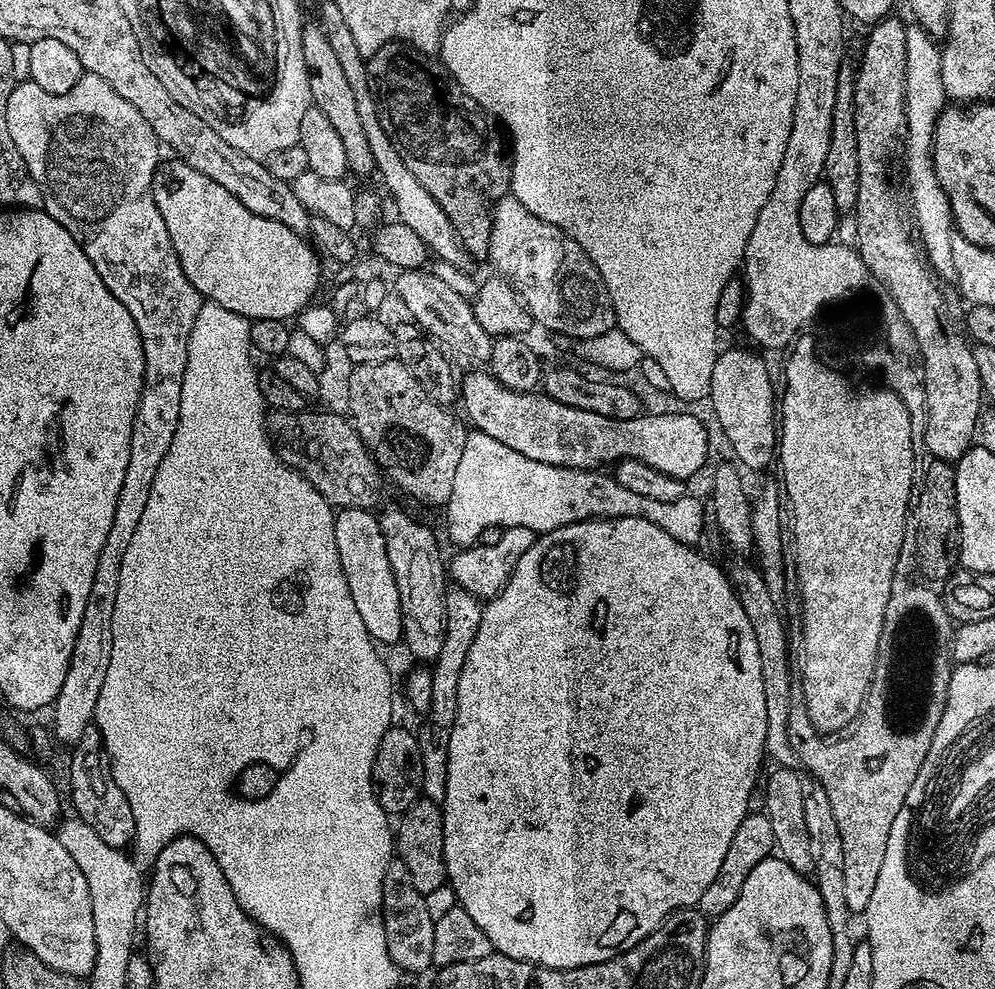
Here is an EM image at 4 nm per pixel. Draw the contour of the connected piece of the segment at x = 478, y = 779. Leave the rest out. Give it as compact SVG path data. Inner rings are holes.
M635 516L635 517L634 517L634 518L618 518L618 519L617 519L617 520L597 520L597 519L595 519L595 520L583 520L583 521L582 521L582 522L574 522L574 523L573 523L573 524L567 524L567 525L566 525L566 526L562 526L562 527L561 527L561 528L559 528L559 529L558 529L558 530L550 530L550 531L549 531L549 532L541 532L541 533L539 533L539 535L537 535L537 536L536 536L536 537L535 537L535 539L533 539L533 542L532 542L532 545L531 545L531 546L530 546L530 550L526 550L526 554L522 554L522 558L518 558L518 566L514 566L514 570L513 570L513 571L512 571L512 573L511 573L511 574L510 574L510 578L509 578L509 579L508 579L508 581L507 581L507 582L506 582L506 586L502 586L502 590L501 590L501 591L500 591L500 593L498 593L498 595L497 595L497 596L494 596L494 597L491 597L491 599L489 599L489 600L488 600L488 601L487 601L487 603L485 603L485 604L484 604L484 605L483 605L483 610L484 610L484 613L483 613L483 614L482 614L482 622L478 622L478 634L474 634L474 642L473 642L473 644L471 644L471 646L470 646L470 654L466 654L466 666L462 666L462 674L461 674L461 676L460 676L460 677L459 677L459 678L458 678L458 710L457 710L457 711L456 711L456 713L455 713L455 714L454 714L454 722L453 722L453 723L452 723L452 727L451 727L451 728L449 728L449 730L448 730L448 761L447 761L447 762L446 762L446 794L445 794L445 795L444 795L444 798L443 798L443 801L442 801L442 811L443 811L443 814L444 814L444 861L445 861L445 862L446 862L446 870L447 870L447 871L448 871L448 879L447 879L447 883L448 883L448 884L449 884L449 885L450 885L450 886L451 886L451 888L452 888L452 889L453 889L453 890L454 890L454 894L455 894L455 895L456 895L456 902L457 902L457 905L459 905L459 907L462 907L462 908L464 908L464 909L465 909L465 910L466 910L466 914L470 914L470 918L474 918L474 922L478 922L478 930L482 930L482 934L486 934L486 938L490 938L490 942L491 942L491 943L492 943L492 946L493 946L493 949L495 949L495 951L496 951L496 952L497 952L497 953L499 953L499 955L501 955L501 956L509 956L509 957L510 957L510 958L514 958L514 959L515 959L515 960L524 960L524 961L525 961L525 962L526 962L526 963L527 963L527 964L538 964L538 965L540 965L540 967L541 967L541 968L581 968L581 967L582 967L582 966L590 966L590 965L591 965L591 964L601 964L601 963L602 963L602 962L606 962L606 961L607 961L607 960L613 960L613 958L614 958L614 957L616 957L616 956L621 956L621 954L623 954L623 953L624 953L624 952L625 952L625 951L626 951L626 950L630 950L630 949L631 949L631 948L633 948L633 947L634 947L634 946L635 946L635 944L637 944L637 943L638 943L638 942L642 942L642 941L643 941L643 940L645 940L645 939L646 939L646 938L647 938L647 937L648 937L648 935L650 935L650 933L652 933L652 931L654 931L654 930L655 930L655 929L656 929L656 927L658 927L658 926L659 926L659 924L660 924L660 923L661 923L661 922L662 922L662 921L664 921L664 919L665 919L665 918L667 918L667 917L668 917L668 916L670 916L670 915L672 915L672 913L674 913L674 912L676 912L676 911L678 911L678 910L679 910L679 908L690 908L690 907L693 907L693 906L696 906L696 905L699 905L699 902L700 902L700 899L701 899L701 898L702 898L702 894L703 894L703 893L704 893L704 892L705 892L705 891L706 891L706 886L710 886L710 882L714 882L714 877L715 877L715 876L717 876L717 874L718 874L718 870L719 870L719 869L720 869L720 868L721 868L721 867L722 867L722 858L726 858L726 850L727 850L727 848L728 848L728 847L730 847L730 842L731 842L731 841L732 841L732 839L733 839L733 838L734 838L734 834L735 834L735 832L737 832L737 831L738 831L738 826L742 826L742 822L743 822L743 821L744 821L744 820L745 820L745 818L747 818L747 817L748 817L748 816L749 816L749 814L750 814L750 808L748 808L748 799L750 799L750 798L751 798L751 796L752 796L752 787L754 787L754 786L755 786L755 784L756 784L756 775L758 775L758 774L759 774L759 772L760 772L760 763L762 763L762 762L763 762L763 761L764 761L764 762L765 762L765 760L766 760L766 755L765 755L765 749L764 749L764 743L765 743L765 742L766 742L766 703L765 703L765 691L764 691L764 690L762 690L762 661L761 661L761 660L759 660L759 658L758 658L758 641L757 641L757 640L755 640L755 638L754 638L754 629L753 629L753 628L751 628L751 626L750 626L750 622L749 622L749 621L748 621L748 619L746 619L746 610L742 610L742 602L738 602L738 598L737 598L737 597L736 597L736 590L735 590L735 588L733 588L733 587L732 587L732 581L731 581L731 580L729 580L729 579L728 579L728 577L727 577L727 575L726 575L726 572L725 572L725 569L724 569L724 568L723 568L723 567L722 567L722 568L721 568L721 569L720 569L720 568L719 568L719 566L718 566L718 565L716 565L716 564L715 564L715 562L714 562L714 561L712 561L712 560L707 560L707 558L706 558L706 557L704 557L704 556L703 556L703 554L702 554L702 553L700 553L700 552L696 552L696 551L700 551L700 550L697 550L697 549L696 549L696 548L695 548L695 547L693 547L693 545L691 545L691 544L683 544L683 543L682 543L682 541L680 541L680 540L679 540L679 539L678 539L678 538L670 538L670 534L666 534L666 530L662 530L662 529L661 529L661 528L659 528L659 527L658 527L658 526L654 526L654 522L646 522L646 518L638 518L638 517L637 517L637 516Z

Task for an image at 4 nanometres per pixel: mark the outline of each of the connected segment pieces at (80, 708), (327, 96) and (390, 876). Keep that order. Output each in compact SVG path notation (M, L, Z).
M89 72L80 76L74 90L66 90L66 94L46 94L42 86L24 78L13 86L6 102L6 130L14 146L18 146L18 154L22 154L22 162L28 167L28 173L40 188L44 199L43 211L50 213L63 228L70 230L74 242L78 242L78 246L86 250L86 258L94 262L94 270L102 274L102 282L106 282L110 294L114 294L114 298L118 298L118 302L130 310L134 326L138 326L144 351L144 385L134 414L134 426L130 430L130 462L126 462L118 507L114 509L114 523L110 525L110 534L106 534L102 554L98 554L94 582L86 598L86 614L82 614L82 626L74 642L74 654L66 670L66 679L52 705L52 732L55 739L67 746L74 746L86 726L93 723L98 697L104 692L106 670L110 667L114 650L114 602L118 602L120 597L122 558L130 546L130 538L134 538L138 530L138 522L146 514L146 501L152 493L154 474L158 474L162 458L166 458L170 442L174 442L176 437L178 414L184 397L188 343L202 297L190 278L186 278L182 262L174 250L174 242L170 242L170 230L166 230L166 222L162 222L162 214L158 214L158 206L154 202L152 179L156 165L162 160L160 139L154 130L150 130L150 122L146 122L146 118L142 118L142 114L138 114L138 110L134 110L134 106L122 98L122 94L117 94L109 84L102 82L98 74Z
M305 23L302 30L302 59L306 62L306 78L310 86L310 94L315 108L326 114L334 131L342 138L342 147L346 149L346 162L353 173L364 176L375 169L374 154L370 150L370 142L366 142L366 130L362 130L362 122L358 118L358 110L354 103L354 94L350 91L350 82L346 79L342 66L338 63L338 54L330 46L330 38L320 29L319 23Z
M398 858L384 866L382 878L382 915L384 918L384 951L401 973L424 972L433 967L434 926L430 910L426 910L425 893L414 890L410 870Z

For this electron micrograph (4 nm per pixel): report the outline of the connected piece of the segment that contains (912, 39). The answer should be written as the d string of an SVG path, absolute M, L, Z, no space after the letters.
M910 24L906 26L906 90L904 91L904 105L906 106L906 118L907 118L907 130L904 134L904 139L902 141L902 157L904 156L904 170L906 172L906 182L908 184L908 188L910 190L910 198L912 200L912 208L910 204L910 210L912 210L912 220L915 226L915 229L918 233L918 238L921 242L921 247L924 249L925 256L928 259L929 267L932 268L933 272L937 275L937 277L941 280L948 280L948 282L955 281L956 271L954 270L954 254L953 254L953 240L952 237L954 235L954 221L952 218L952 207L949 204L949 199L946 198L945 191L942 190L941 183L938 182L937 172L934 170L933 166L933 136L936 133L937 120L941 116L944 111L948 99L945 94L945 87L942 86L942 72L941 72L941 49L939 45L928 35L928 32L925 31L923 27L917 24Z

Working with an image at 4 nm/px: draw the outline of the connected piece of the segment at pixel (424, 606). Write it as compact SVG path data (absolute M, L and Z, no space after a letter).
M388 508L385 512L379 513L380 525L382 526L382 538L386 538L386 555L390 557L390 570L394 570L394 582L398 582L398 598L402 602L402 637L403 647L408 647L408 652L412 656L417 656L420 662L435 662L438 654L442 654L442 642L444 641L444 631L446 622L444 621L444 593L446 591L446 560L440 557L440 544L436 541L436 536L420 520L411 520L400 508Z

